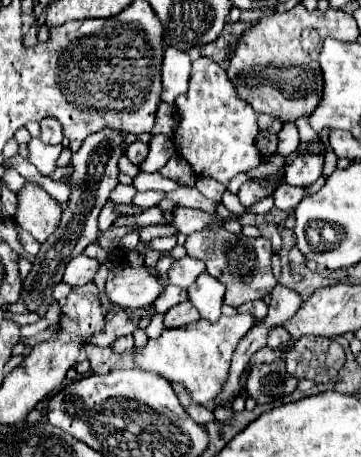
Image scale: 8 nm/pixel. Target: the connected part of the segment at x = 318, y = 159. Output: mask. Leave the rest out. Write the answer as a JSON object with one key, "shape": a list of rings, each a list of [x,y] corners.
{"shape":[[[302,155],[288,165],[284,179],[290,185],[308,187],[322,175],[322,169],[324,169],[324,155]]]}

